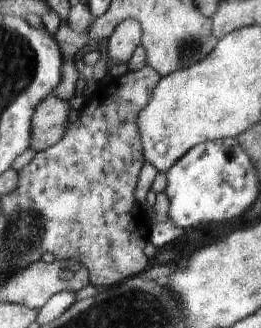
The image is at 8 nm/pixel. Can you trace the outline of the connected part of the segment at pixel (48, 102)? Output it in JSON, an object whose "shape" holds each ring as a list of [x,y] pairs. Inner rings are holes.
{"shape":[[[48,97],[35,107],[33,125],[31,126],[31,149],[40,152],[47,150],[63,139],[67,133],[67,111],[69,100]]]}

